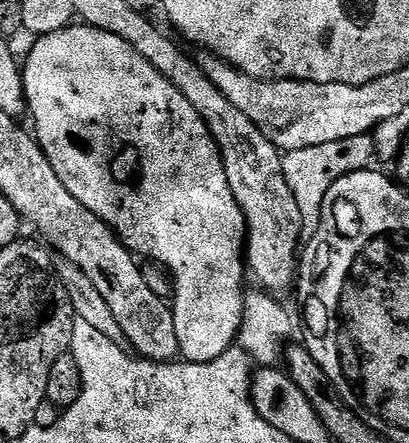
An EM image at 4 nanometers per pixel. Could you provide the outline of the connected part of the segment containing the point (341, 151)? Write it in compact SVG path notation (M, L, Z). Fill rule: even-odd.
M372 135L347 137L346 140L319 144L312 148L288 151L283 157L283 174L294 193L295 204L298 205L299 216L302 217L300 236L302 243L308 244L322 223L322 204L331 186L344 175L353 171L366 169L376 157Z

